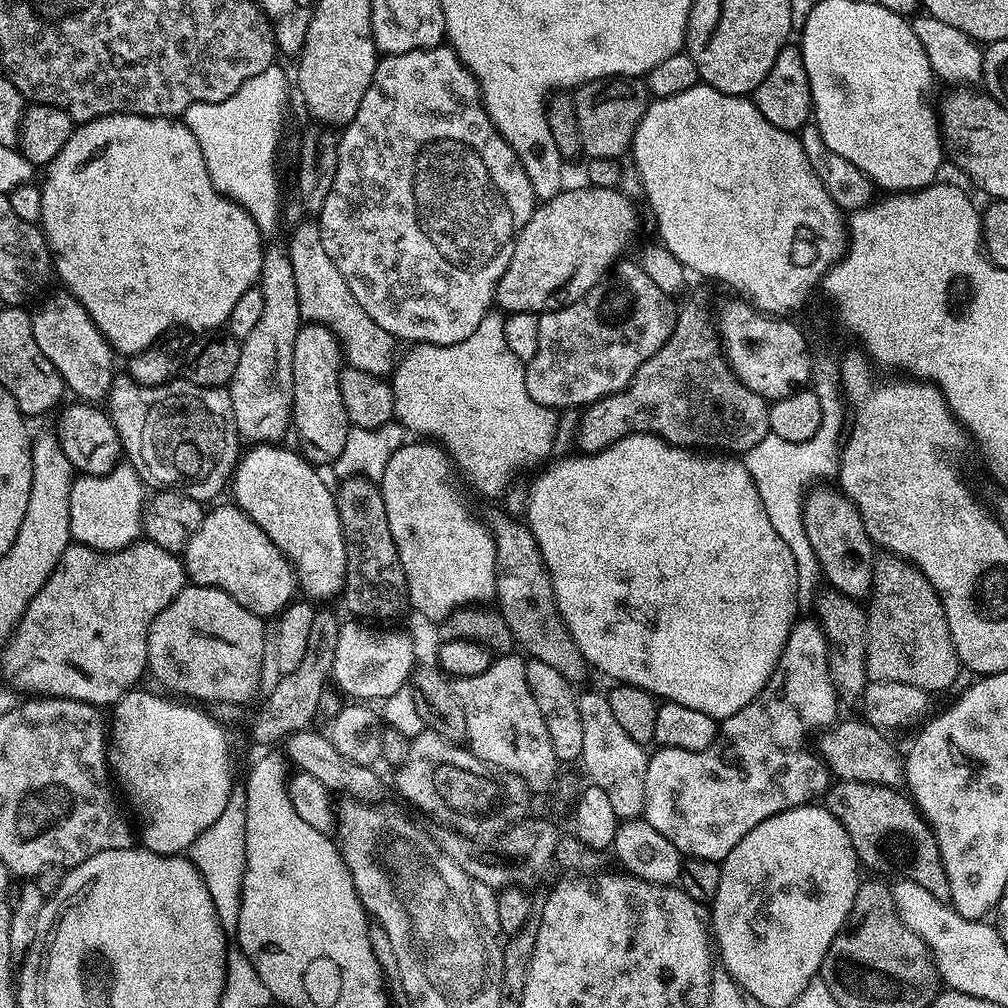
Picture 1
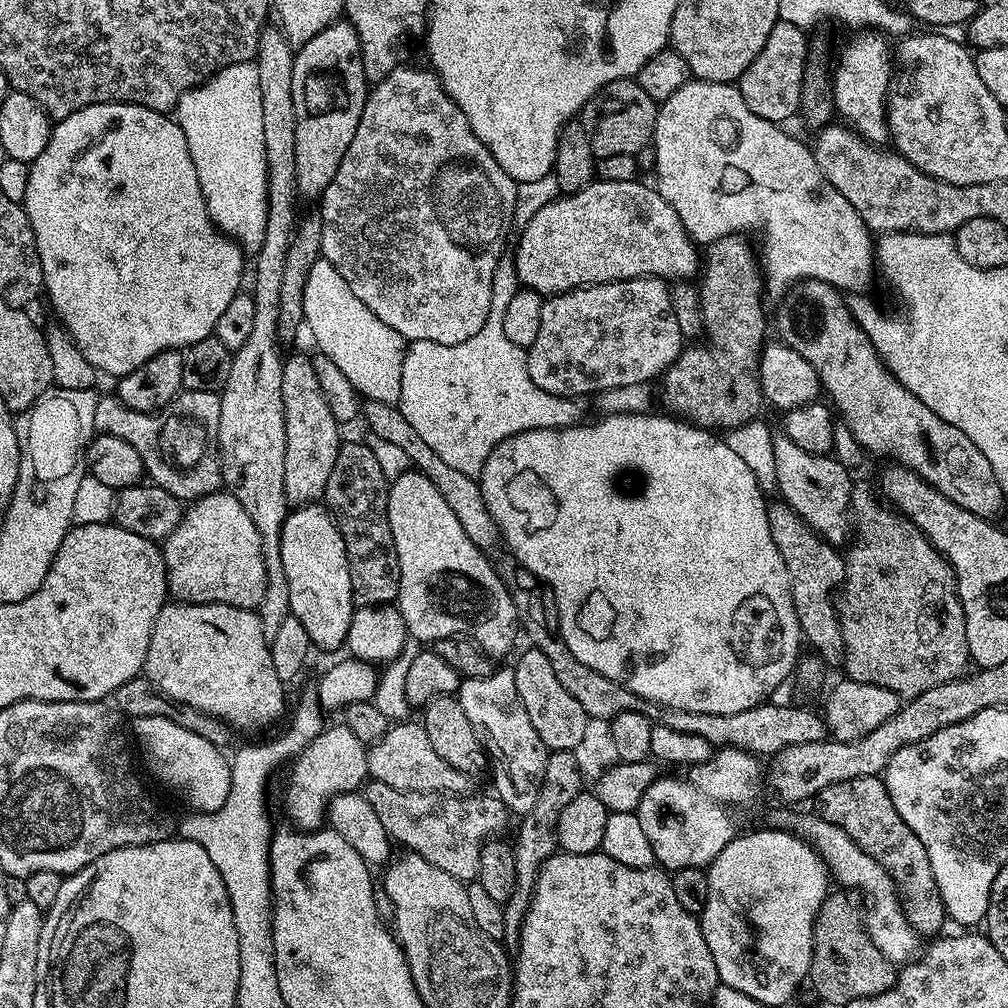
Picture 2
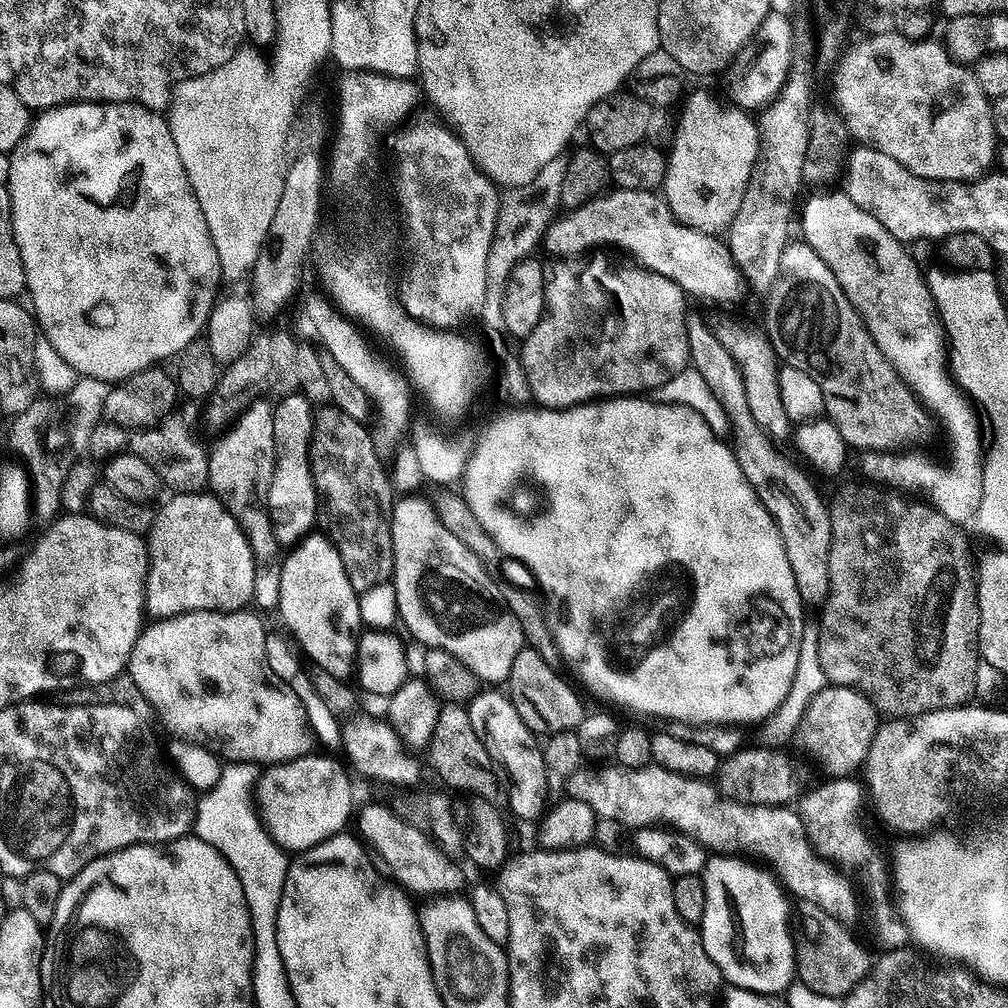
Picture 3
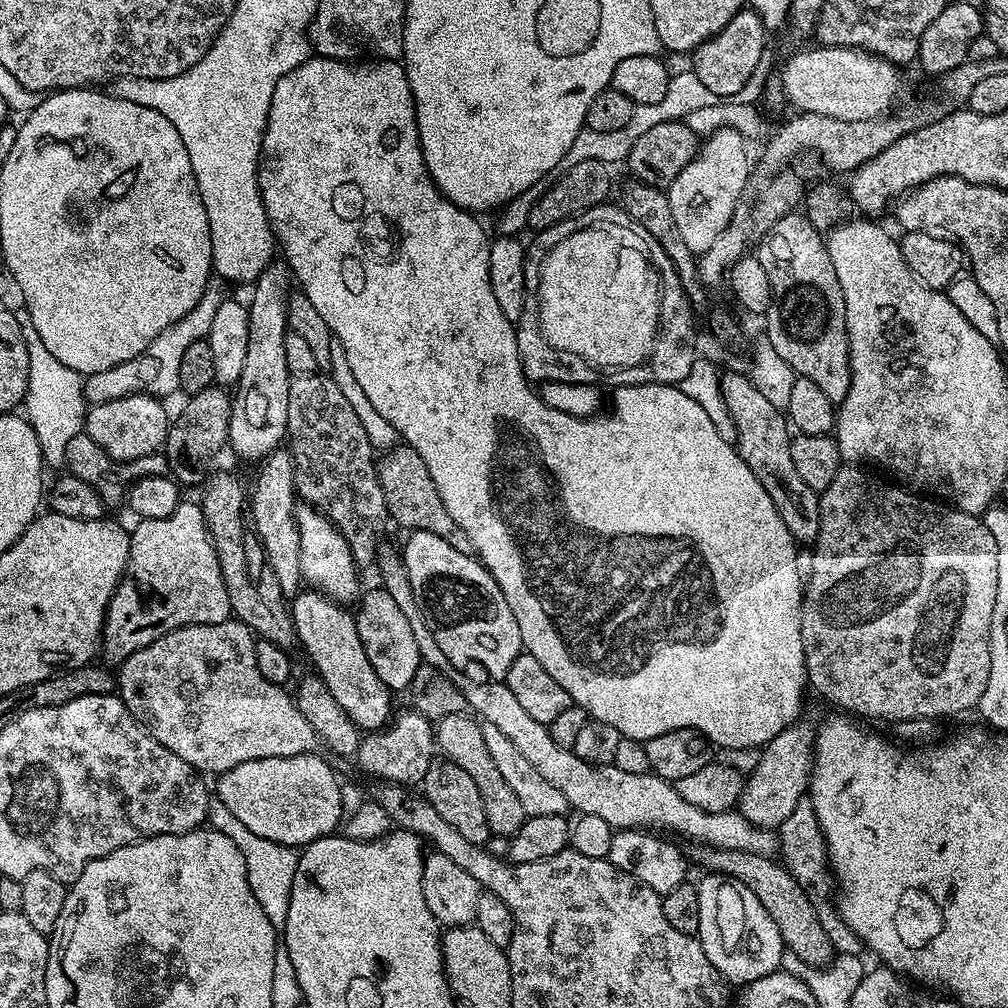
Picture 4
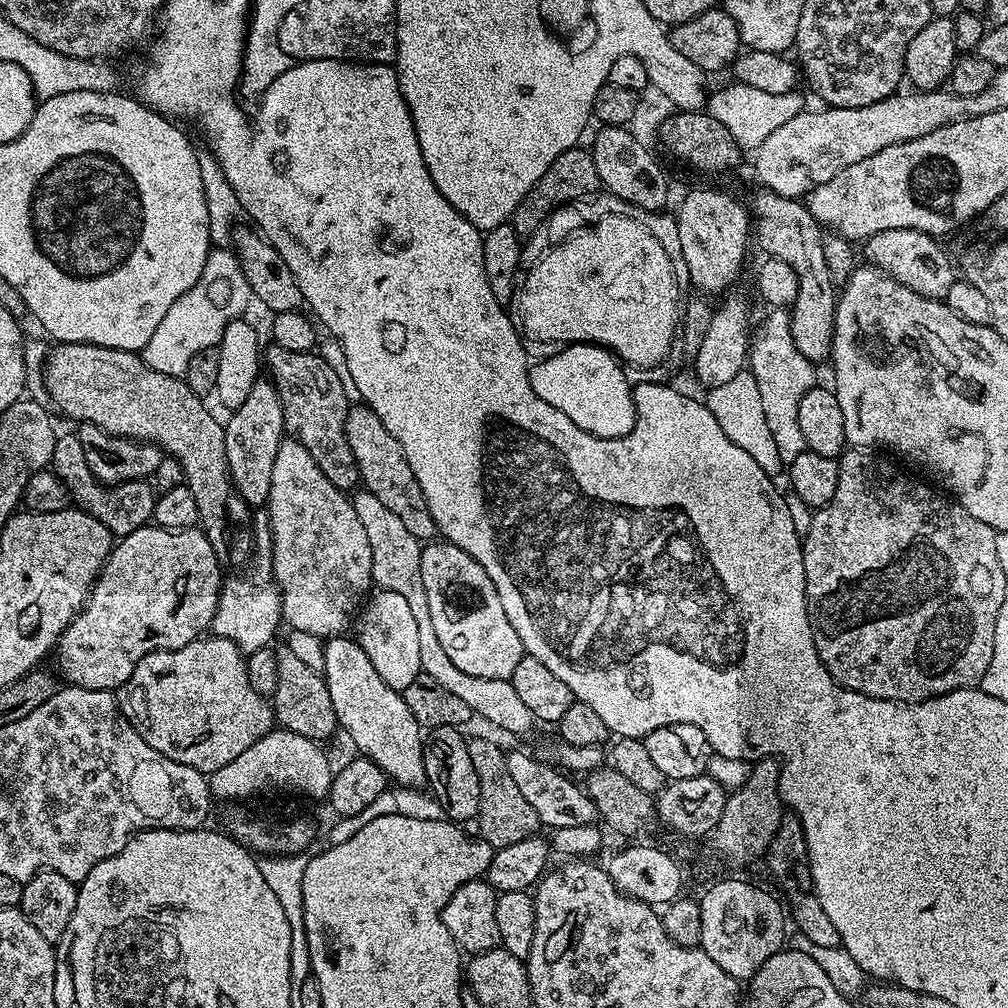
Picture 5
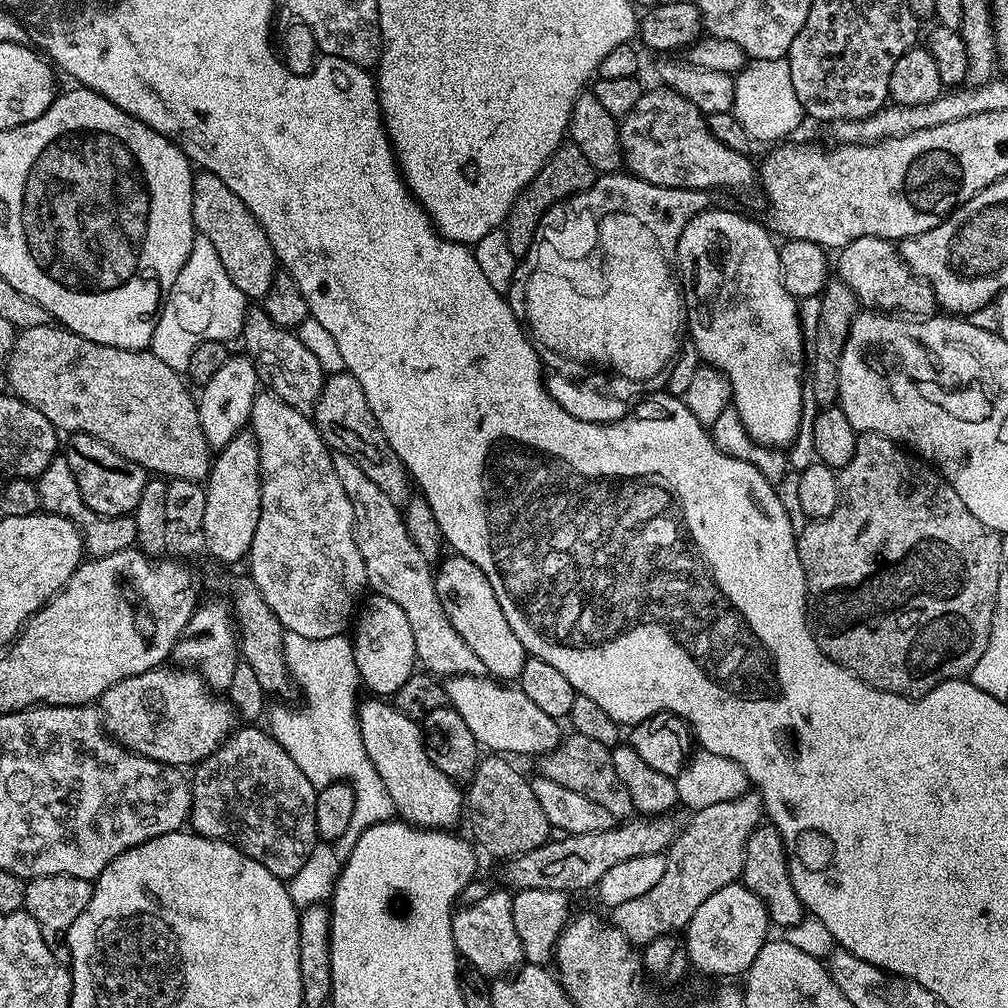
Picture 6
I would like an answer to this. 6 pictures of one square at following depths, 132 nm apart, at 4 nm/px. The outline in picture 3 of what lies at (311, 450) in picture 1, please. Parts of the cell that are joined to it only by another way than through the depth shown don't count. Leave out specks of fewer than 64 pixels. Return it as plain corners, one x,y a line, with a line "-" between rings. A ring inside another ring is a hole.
303,394
284,396
275,401
274,418
274,474
268,491
268,513
274,530
274,538
282,546
295,546
313,531
318,524
318,501
312,477
310,442
312,441
312,418
314,405

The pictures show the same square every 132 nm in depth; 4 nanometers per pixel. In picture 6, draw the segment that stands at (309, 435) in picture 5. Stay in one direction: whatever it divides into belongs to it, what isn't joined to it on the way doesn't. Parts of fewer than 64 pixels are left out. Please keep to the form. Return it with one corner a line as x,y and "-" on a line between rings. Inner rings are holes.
252,306
247,309
244,316
242,341
243,351
249,360
256,366
256,375
261,381
264,380
267,387
282,402
294,406
302,413
315,409
318,398
324,389
326,373
322,366
318,366
318,358
302,346
299,335
295,331
278,326
270,318
270,314
264,312
263,307

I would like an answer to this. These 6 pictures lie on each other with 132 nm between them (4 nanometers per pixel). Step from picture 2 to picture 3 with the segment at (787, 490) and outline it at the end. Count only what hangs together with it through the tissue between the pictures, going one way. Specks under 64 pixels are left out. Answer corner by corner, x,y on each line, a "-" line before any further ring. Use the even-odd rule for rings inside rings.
720,320
711,325
712,333
722,342
730,358
738,366
742,374
742,382
746,386
746,398
750,405
750,414
754,420
766,430
774,440
784,442
790,436
790,421
786,409
782,406
782,390
778,386
778,374
781,363
776,359
776,351
772,343
759,327
751,328
748,324
735,324
732,320

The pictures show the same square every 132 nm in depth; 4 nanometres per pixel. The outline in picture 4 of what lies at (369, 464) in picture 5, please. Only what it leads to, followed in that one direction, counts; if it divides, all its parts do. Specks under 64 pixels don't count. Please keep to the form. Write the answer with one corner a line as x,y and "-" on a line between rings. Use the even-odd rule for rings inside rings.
403,442
397,443
395,448
379,457
376,477
386,498
389,517
395,523
397,520
404,530
438,534
438,538
450,542
454,550
467,556
476,556
474,542
470,542
466,530
462,530
462,526
458,526
458,522
454,522
453,516
446,511
442,494
438,494
438,486
434,486
434,478
430,478
430,470
426,470
426,462
422,462
422,454
418,454
418,450

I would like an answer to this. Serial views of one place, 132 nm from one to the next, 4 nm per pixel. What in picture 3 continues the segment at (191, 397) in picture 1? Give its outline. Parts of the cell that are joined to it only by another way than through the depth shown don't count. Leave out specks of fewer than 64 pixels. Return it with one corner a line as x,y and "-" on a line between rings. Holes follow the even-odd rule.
188,402
184,409
173,411
171,414
164,417
155,428
145,428
143,430
133,431
130,435
129,429
118,426
117,424
109,424
107,422
98,423
93,428
93,433
90,434
89,446
87,455
93,461
104,462
114,456
119,456
122,452
132,452
138,458
142,458
146,462
150,462
150,466
154,466
154,470
158,470
158,478
161,485
165,489
171,490
173,493
178,492
199,492
208,483
208,452
206,448
200,445
195,434
192,433
192,428
188,424
192,424
196,420
197,405

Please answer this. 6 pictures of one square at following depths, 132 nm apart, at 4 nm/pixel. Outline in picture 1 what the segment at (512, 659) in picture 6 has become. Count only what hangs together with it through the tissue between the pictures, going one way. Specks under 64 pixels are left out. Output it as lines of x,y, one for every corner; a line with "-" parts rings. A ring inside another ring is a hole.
405,442
390,456
386,464
385,472
378,479
380,493
386,502
386,522
390,522
390,534
394,538
394,546
398,546
398,558
402,562
402,570
406,574
408,583
408,603
413,609
417,608
426,619
431,622
439,622
448,617
451,612
456,612
459,608
469,606
484,606
496,595
496,547
491,531
483,523
480,524
468,513
468,508
456,497
456,492
452,489
452,484
448,481
448,468
450,469
450,457
439,444
435,442
416,442
411,444

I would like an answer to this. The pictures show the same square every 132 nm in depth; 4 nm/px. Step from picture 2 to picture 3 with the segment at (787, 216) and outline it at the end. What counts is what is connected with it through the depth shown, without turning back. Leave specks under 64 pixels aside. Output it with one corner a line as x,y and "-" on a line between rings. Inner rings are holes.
696,94
687,102
684,113
680,116
676,137
672,136
670,140
668,169
662,185
663,198
676,219
694,230
713,234
723,233
730,214
735,214
738,206
742,206
744,191
752,176
752,165
756,163
756,152
760,148
757,121
753,117
751,120
748,117
751,115
745,109
721,100
715,100
708,94
-
828,190
812,195
816,196
810,197
804,208
803,235
807,244
822,262
826,262
826,266
830,266
834,278
838,278
838,286
842,286
846,298
850,298
856,313
863,318
886,362
924,408
944,423
948,431
948,448
952,451
948,464
939,464
928,456
904,453
904,450
861,451
860,468
871,483
904,494
919,494
950,518
950,522
967,525
967,520
969,523
975,517
978,502
982,502
984,461
980,424
976,421
977,409
973,401
950,375
950,352
946,347
944,325
940,322
922,268
920,272
915,258
908,256
904,249
907,247
894,238
874,214
866,214
866,210
843,191

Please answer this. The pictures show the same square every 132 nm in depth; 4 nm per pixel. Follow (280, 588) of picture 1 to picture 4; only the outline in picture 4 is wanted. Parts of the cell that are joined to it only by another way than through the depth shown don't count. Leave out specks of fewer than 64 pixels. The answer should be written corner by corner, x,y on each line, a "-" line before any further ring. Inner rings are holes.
199,503
181,504
170,514
170,518
150,518
140,520
137,528
131,529
128,541
128,565
116,593
108,603
108,613
104,615
104,635
102,656
105,661
119,666
130,654
150,646
158,638
191,624
217,624
226,622
232,616
230,594
226,594
226,582
218,562
216,547
208,534
208,524
204,521
204,510

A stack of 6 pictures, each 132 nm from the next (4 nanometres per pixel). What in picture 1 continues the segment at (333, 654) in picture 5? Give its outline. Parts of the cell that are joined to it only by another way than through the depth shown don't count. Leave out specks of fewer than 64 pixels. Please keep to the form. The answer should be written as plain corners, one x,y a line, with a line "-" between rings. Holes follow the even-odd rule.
252,446
241,455
230,484
230,488
236,491
234,503
268,535
270,542
274,542
274,546
278,546
278,550
282,550
284,557
292,563
301,593
313,596
308,597
313,601
328,600
331,596
339,597
344,591
346,578
346,542
333,489
328,489
327,482
316,473
319,471
299,451
291,452
288,448
280,447
284,446

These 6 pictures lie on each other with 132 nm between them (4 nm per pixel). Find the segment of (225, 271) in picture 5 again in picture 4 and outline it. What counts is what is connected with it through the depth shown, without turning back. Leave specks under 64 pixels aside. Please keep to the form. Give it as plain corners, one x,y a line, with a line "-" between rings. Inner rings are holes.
209,283
202,298
199,299
199,304
173,326
168,327
162,334
158,334
142,355
136,355
134,359
111,367
110,370
98,371
96,374
85,377
85,399
93,405
138,392
145,392
148,395
161,398
169,398
168,396
173,393
176,394
180,389
179,363
182,362
182,357
186,354
186,349
191,343
207,339
210,325
214,322
214,315
224,299
221,287
223,287
221,283

